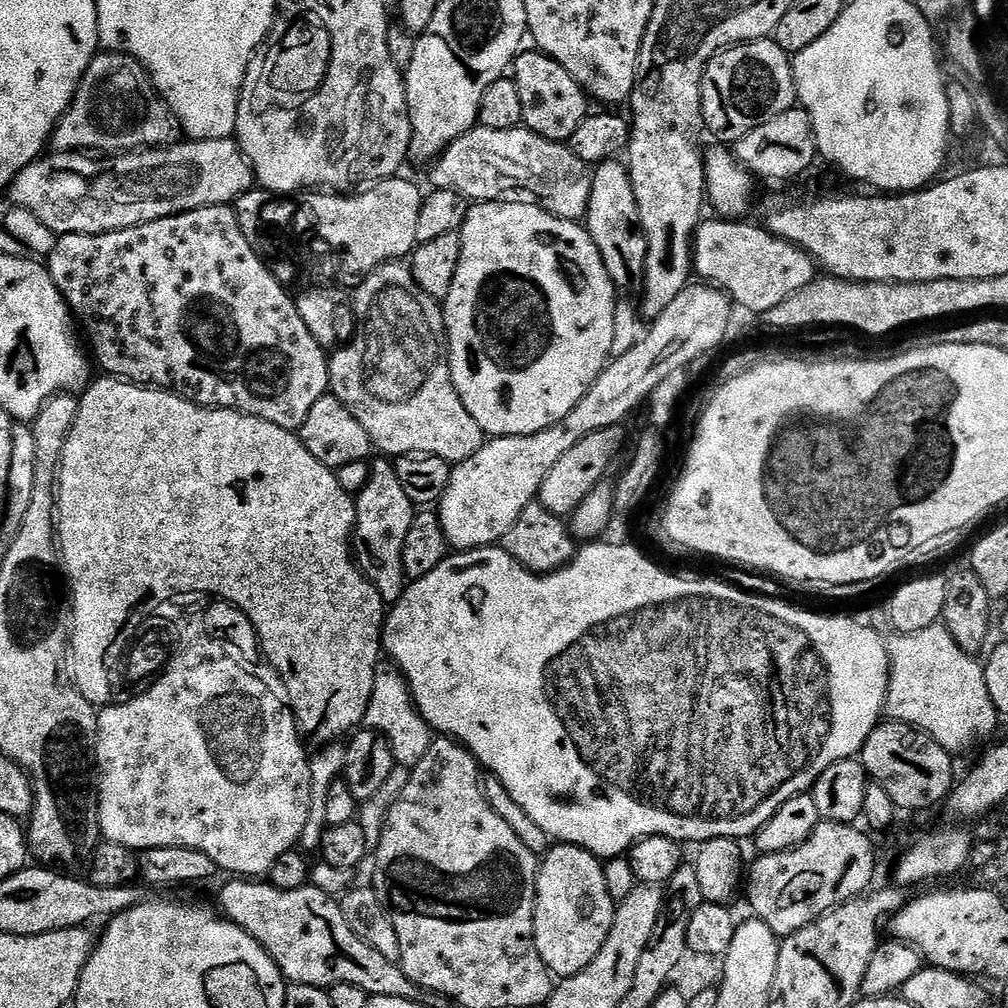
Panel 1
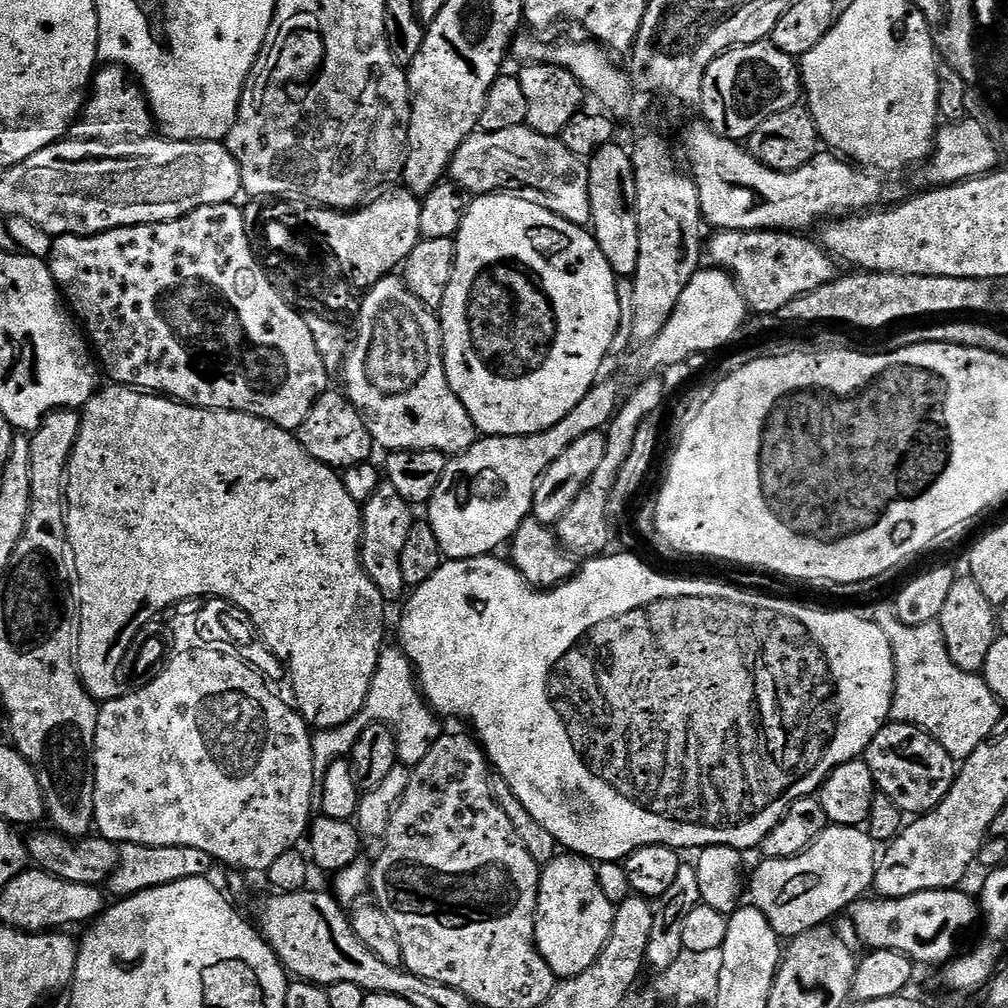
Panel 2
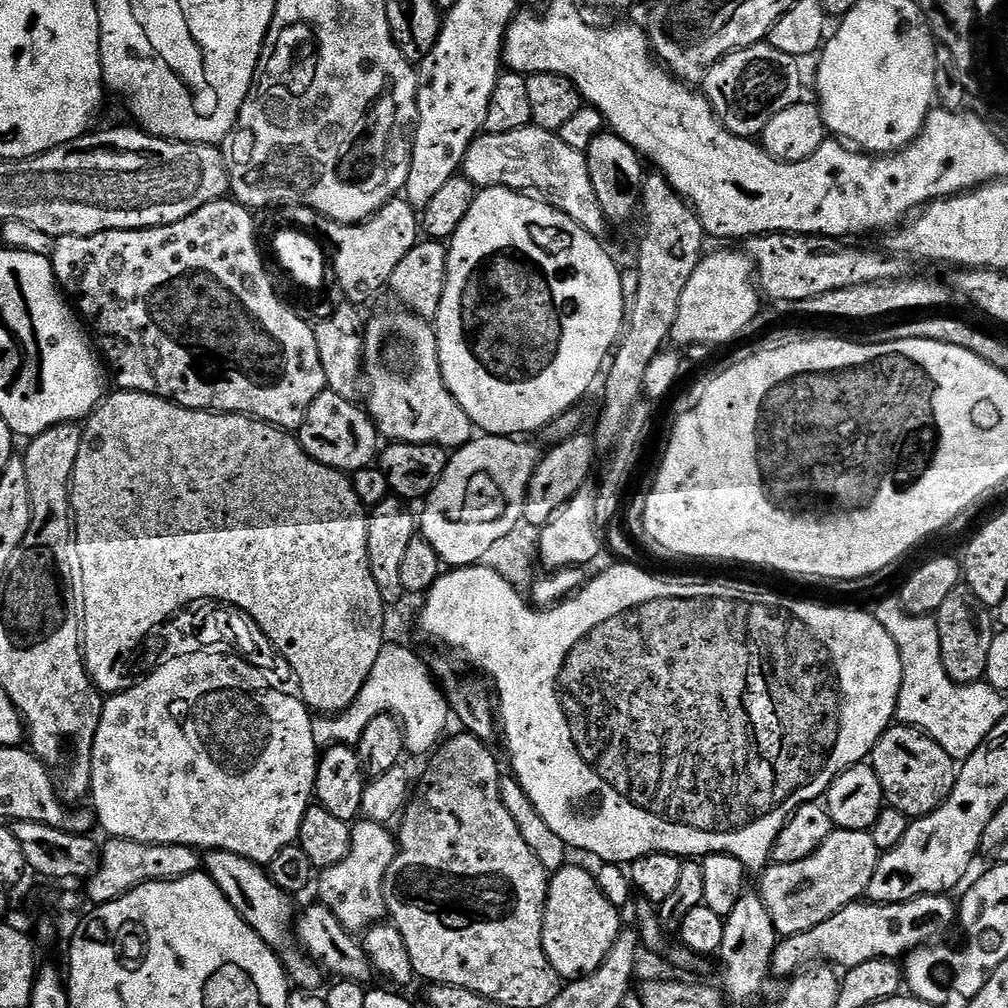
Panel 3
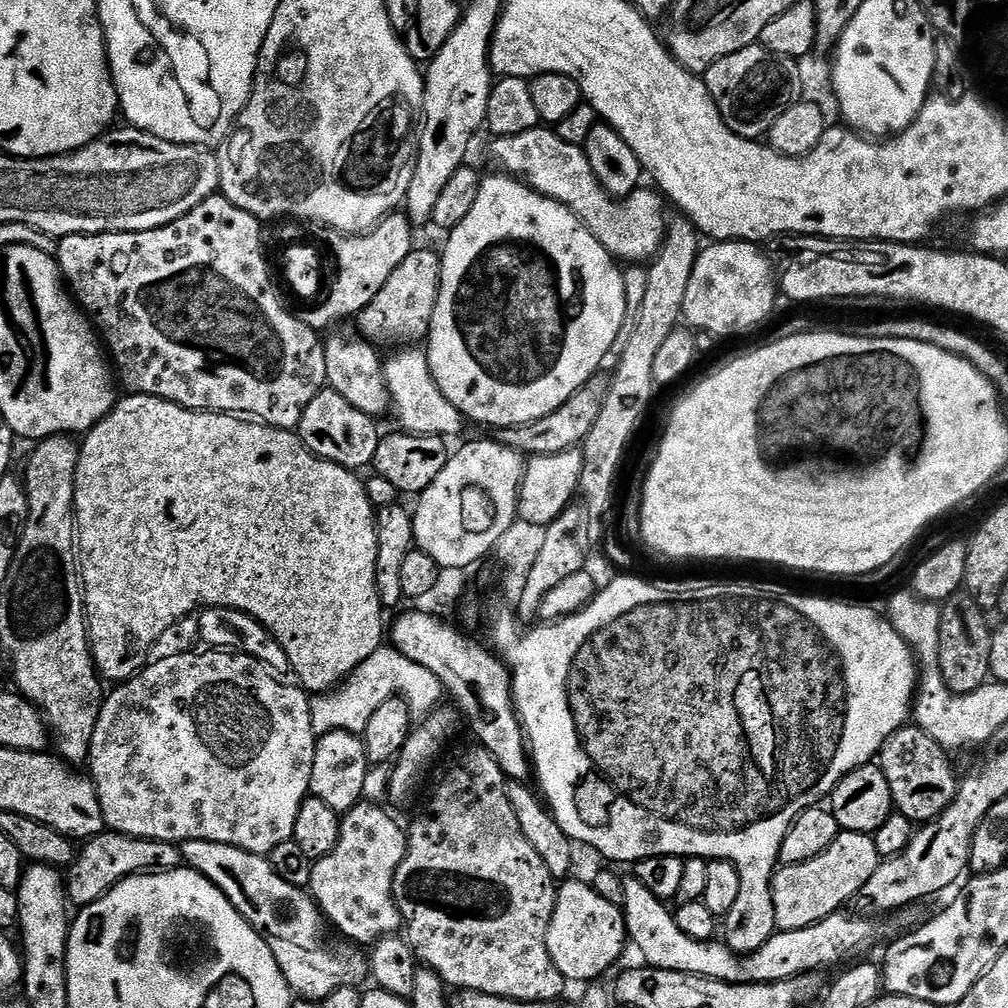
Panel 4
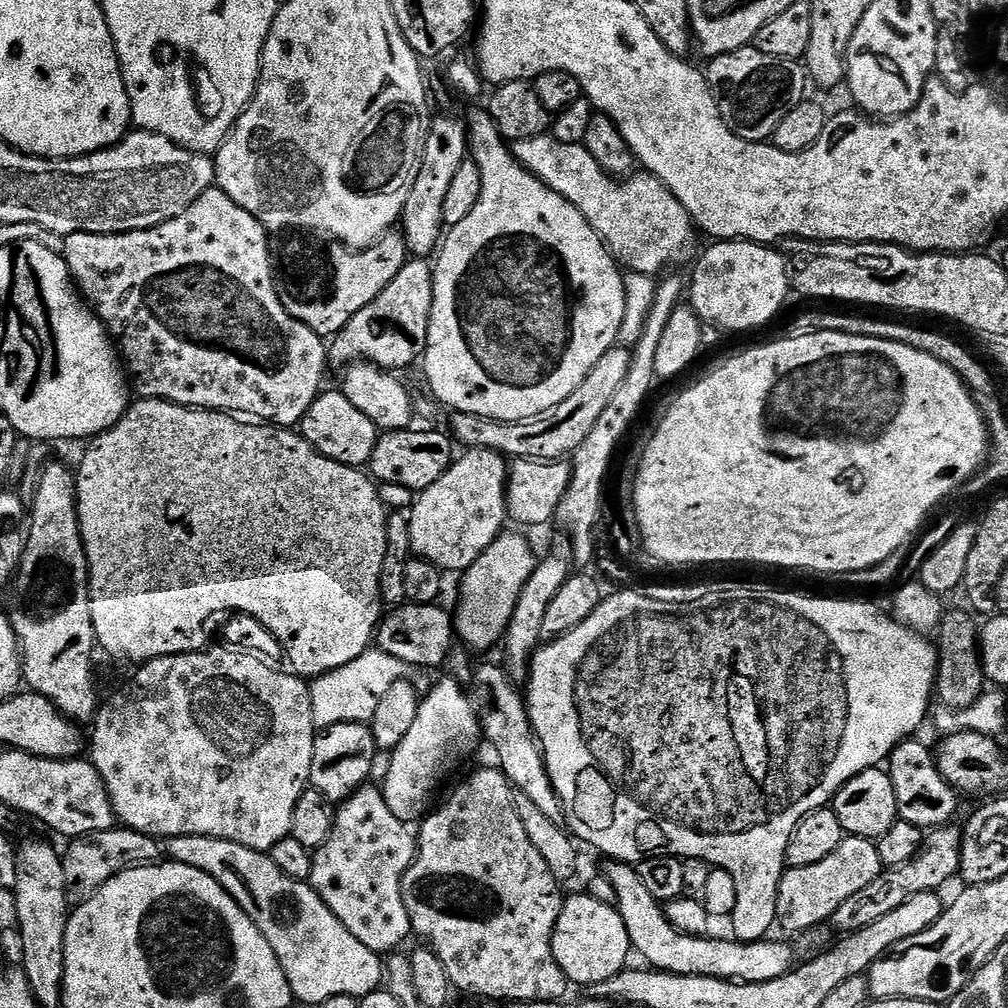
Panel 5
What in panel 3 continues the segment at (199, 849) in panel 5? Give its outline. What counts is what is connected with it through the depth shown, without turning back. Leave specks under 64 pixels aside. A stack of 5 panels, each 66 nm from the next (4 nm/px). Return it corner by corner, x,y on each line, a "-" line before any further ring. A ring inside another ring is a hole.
205,851
202,856
202,868
216,883
218,890
226,894
230,906
234,906
240,917
272,947
273,952
279,955
289,981
300,990
319,989
320,976
322,977
320,965
294,943
294,917
298,908
292,905
293,897
274,886
274,882
261,865
250,862
238,854

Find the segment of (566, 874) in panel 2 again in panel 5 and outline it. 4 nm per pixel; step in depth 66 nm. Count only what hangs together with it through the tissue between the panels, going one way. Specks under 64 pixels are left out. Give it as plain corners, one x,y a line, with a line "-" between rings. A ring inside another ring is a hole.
587,894
569,895
565,899
554,926
552,953
573,985
589,986
614,978
625,970
628,955
631,957
633,952
630,934
626,934
626,922
622,922
615,908

